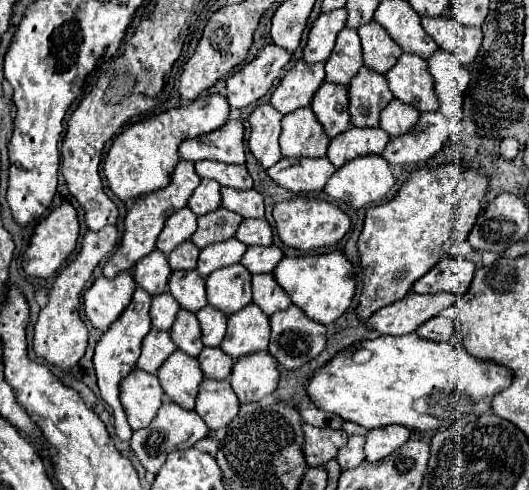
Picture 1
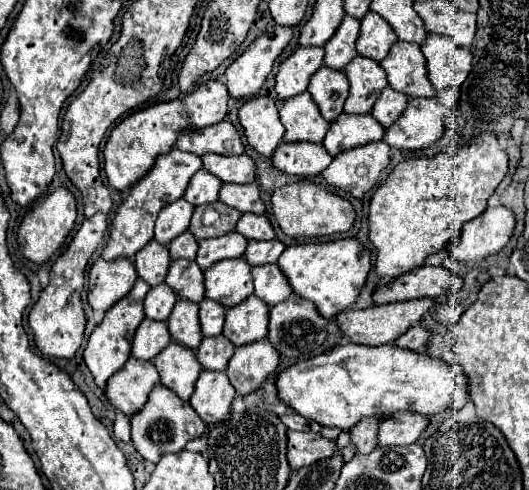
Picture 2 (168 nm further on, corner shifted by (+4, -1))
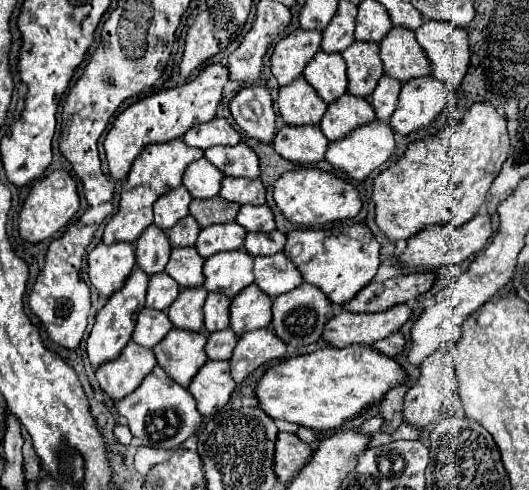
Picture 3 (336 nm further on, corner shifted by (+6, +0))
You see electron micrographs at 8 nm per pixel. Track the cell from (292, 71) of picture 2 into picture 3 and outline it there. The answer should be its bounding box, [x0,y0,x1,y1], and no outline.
[271,28,321,86]

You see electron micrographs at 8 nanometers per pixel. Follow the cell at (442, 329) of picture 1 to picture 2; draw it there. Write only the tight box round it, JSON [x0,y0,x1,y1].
[395,325,431,351]

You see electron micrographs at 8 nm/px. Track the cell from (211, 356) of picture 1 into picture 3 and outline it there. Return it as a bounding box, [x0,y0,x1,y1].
[205,328,237,360]

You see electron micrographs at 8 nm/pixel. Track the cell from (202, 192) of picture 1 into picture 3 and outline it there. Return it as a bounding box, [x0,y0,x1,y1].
[183,158,223,198]

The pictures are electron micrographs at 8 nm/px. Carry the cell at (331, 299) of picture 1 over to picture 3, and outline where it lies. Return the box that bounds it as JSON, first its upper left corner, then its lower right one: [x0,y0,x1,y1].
[283,224,379,306]

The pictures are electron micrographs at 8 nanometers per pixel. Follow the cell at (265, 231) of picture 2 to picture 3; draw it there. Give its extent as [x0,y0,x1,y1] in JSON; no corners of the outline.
[237,204,275,232]

